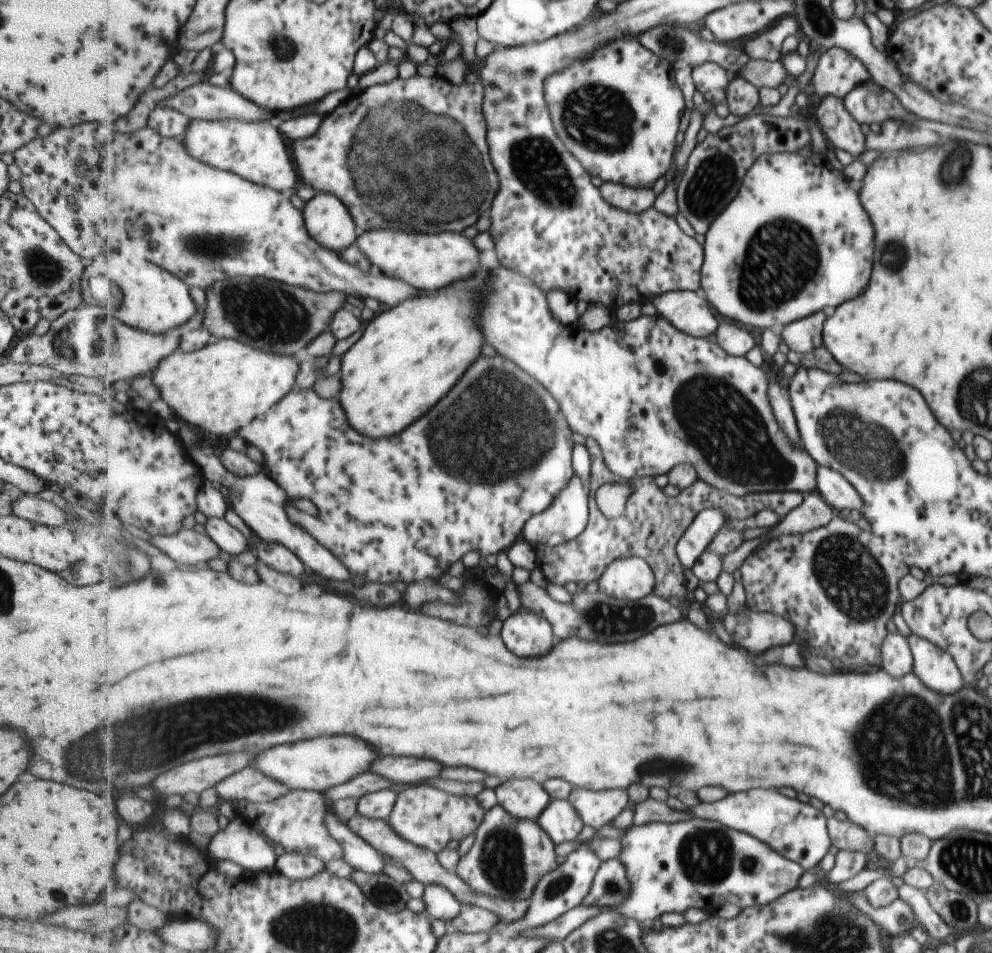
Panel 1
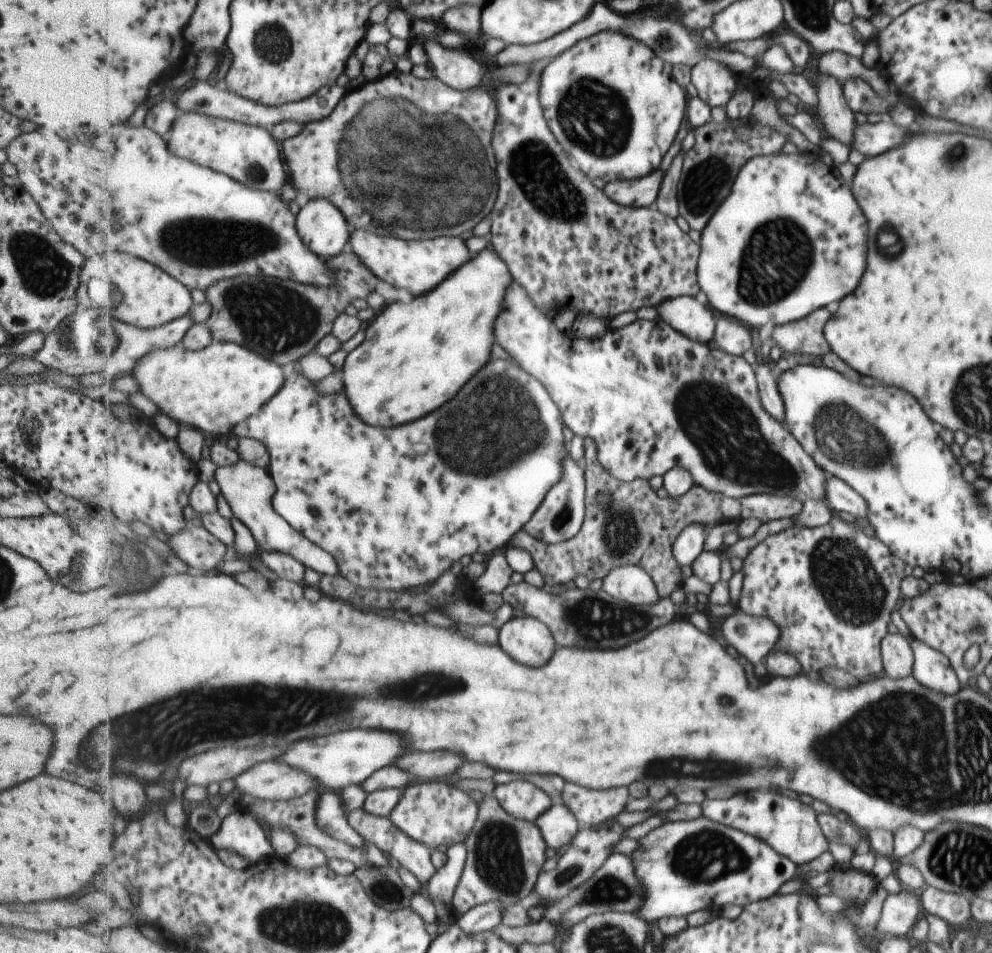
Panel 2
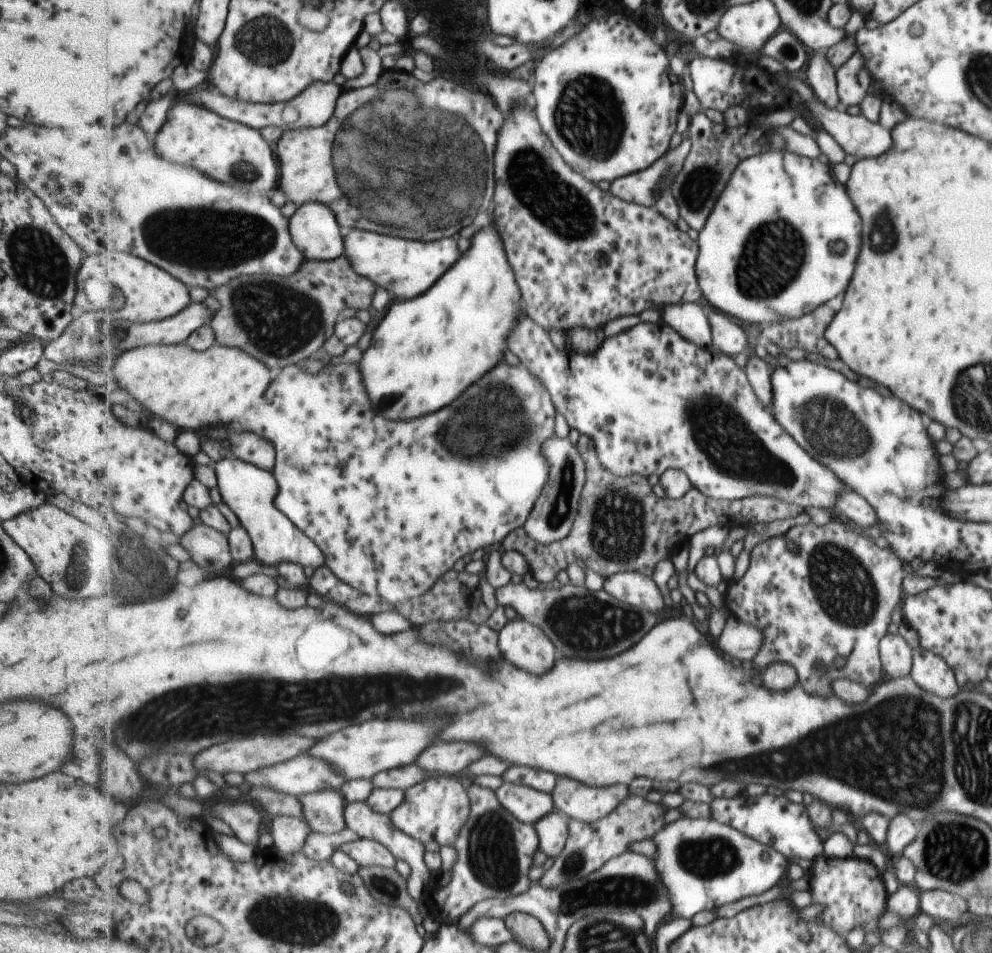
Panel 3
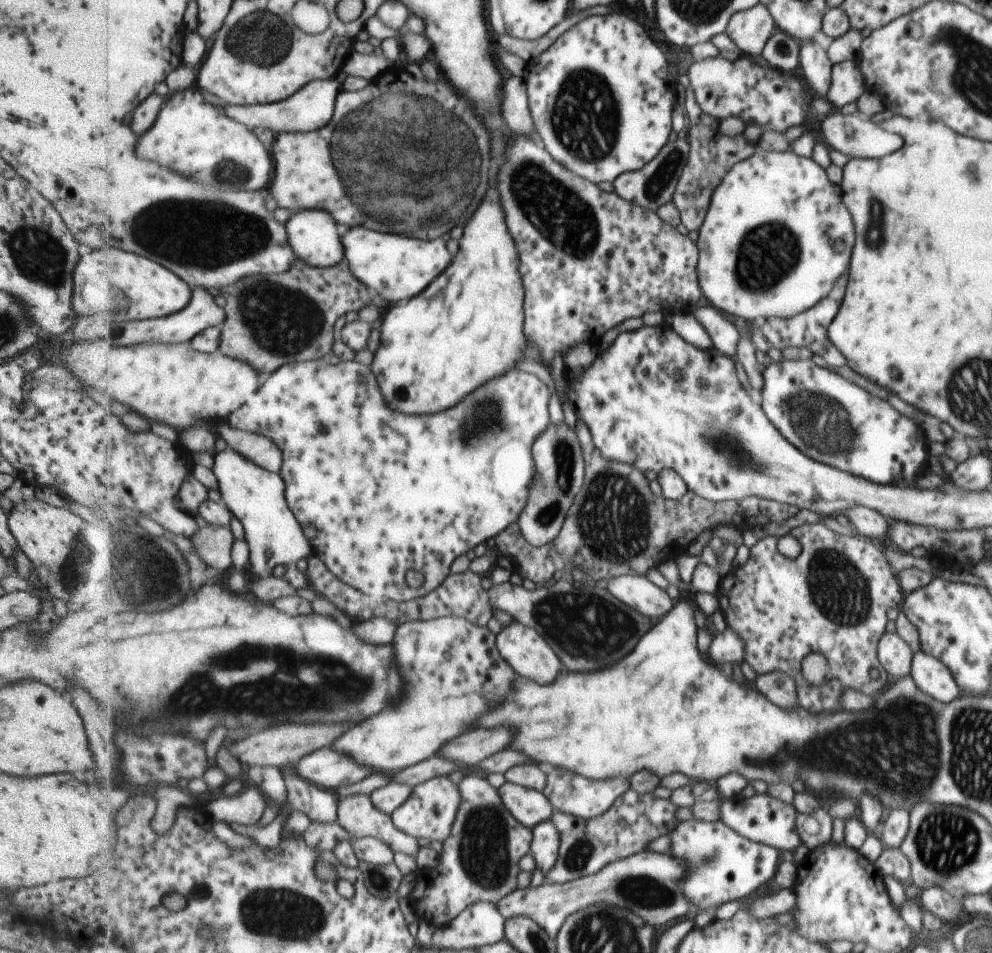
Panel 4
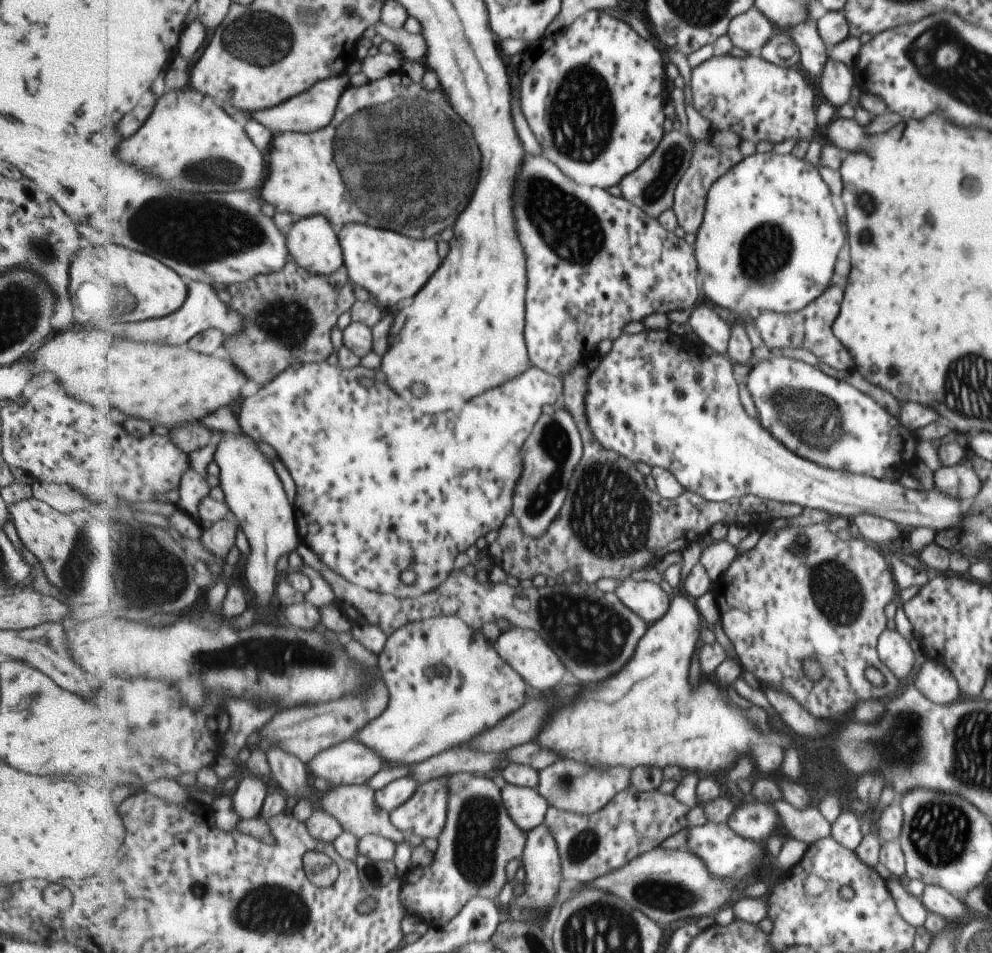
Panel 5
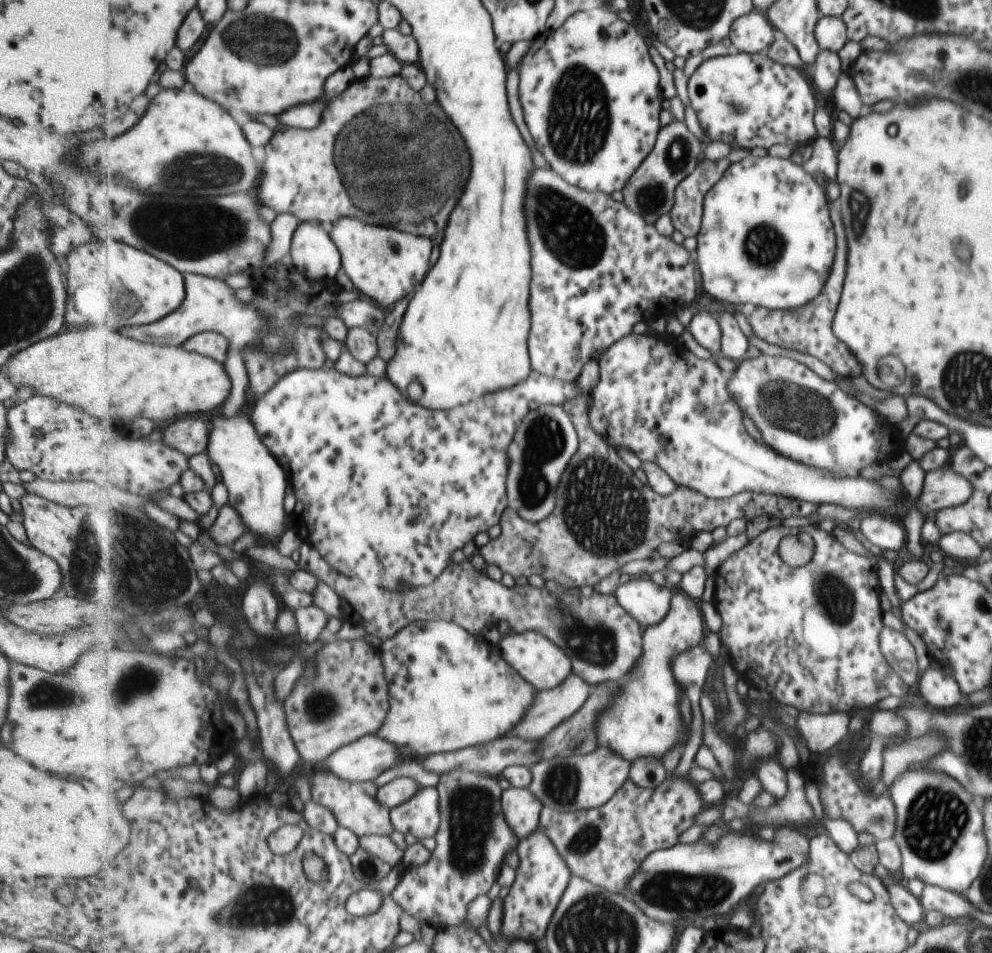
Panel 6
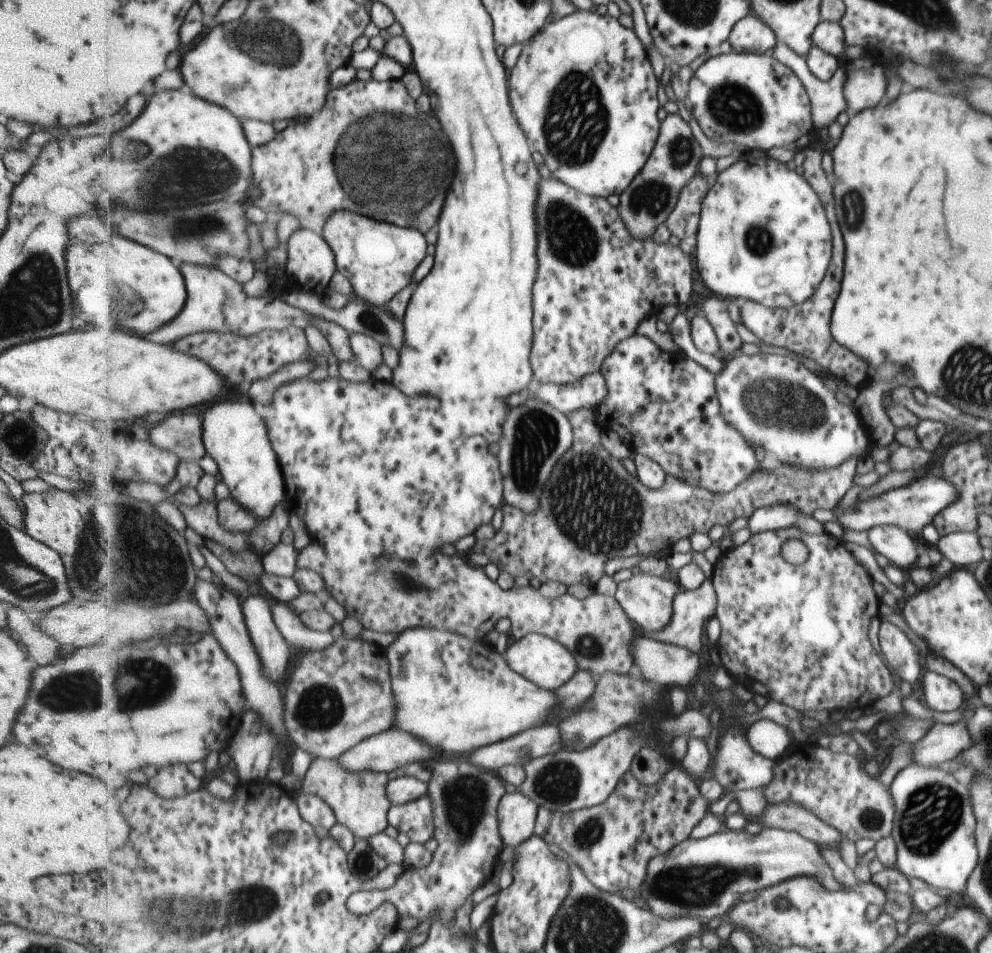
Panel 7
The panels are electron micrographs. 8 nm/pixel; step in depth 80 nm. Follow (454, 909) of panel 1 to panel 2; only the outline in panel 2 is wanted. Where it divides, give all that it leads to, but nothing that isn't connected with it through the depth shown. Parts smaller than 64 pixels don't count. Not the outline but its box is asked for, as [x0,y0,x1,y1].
[427,842,467,924]

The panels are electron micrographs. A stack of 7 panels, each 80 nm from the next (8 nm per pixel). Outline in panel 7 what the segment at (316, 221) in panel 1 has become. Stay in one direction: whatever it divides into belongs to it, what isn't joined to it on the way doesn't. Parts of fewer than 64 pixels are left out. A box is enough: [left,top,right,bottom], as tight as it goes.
[285,228,337,292]

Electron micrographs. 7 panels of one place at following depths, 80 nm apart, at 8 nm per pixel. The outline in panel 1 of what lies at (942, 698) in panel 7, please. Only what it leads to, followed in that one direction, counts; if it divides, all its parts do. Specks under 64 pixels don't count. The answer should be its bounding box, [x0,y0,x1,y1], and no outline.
[906,633,962,694]

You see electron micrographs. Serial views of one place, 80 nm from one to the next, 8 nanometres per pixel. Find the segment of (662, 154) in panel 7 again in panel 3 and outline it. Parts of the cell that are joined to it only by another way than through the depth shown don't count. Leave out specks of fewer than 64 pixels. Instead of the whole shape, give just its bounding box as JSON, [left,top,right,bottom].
[608,137,691,208]

